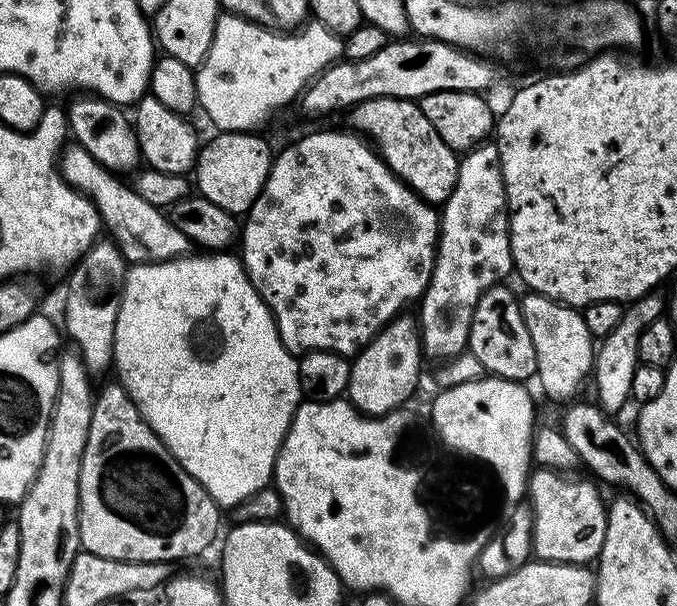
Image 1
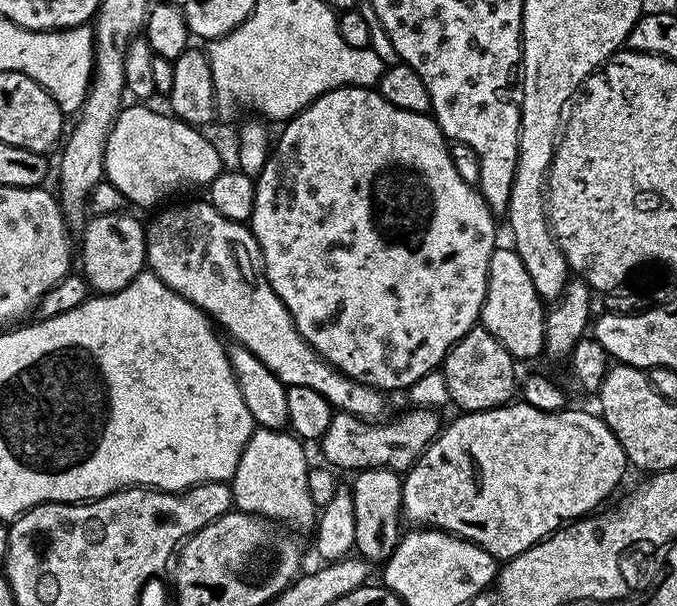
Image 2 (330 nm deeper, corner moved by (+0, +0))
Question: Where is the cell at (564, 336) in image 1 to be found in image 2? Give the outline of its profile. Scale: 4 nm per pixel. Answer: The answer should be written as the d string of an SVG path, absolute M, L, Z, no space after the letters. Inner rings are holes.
M497 247L490 258L488 289L484 303L483 327L493 332L517 361L541 360L546 357L546 304L535 292L529 271L511 247Z

